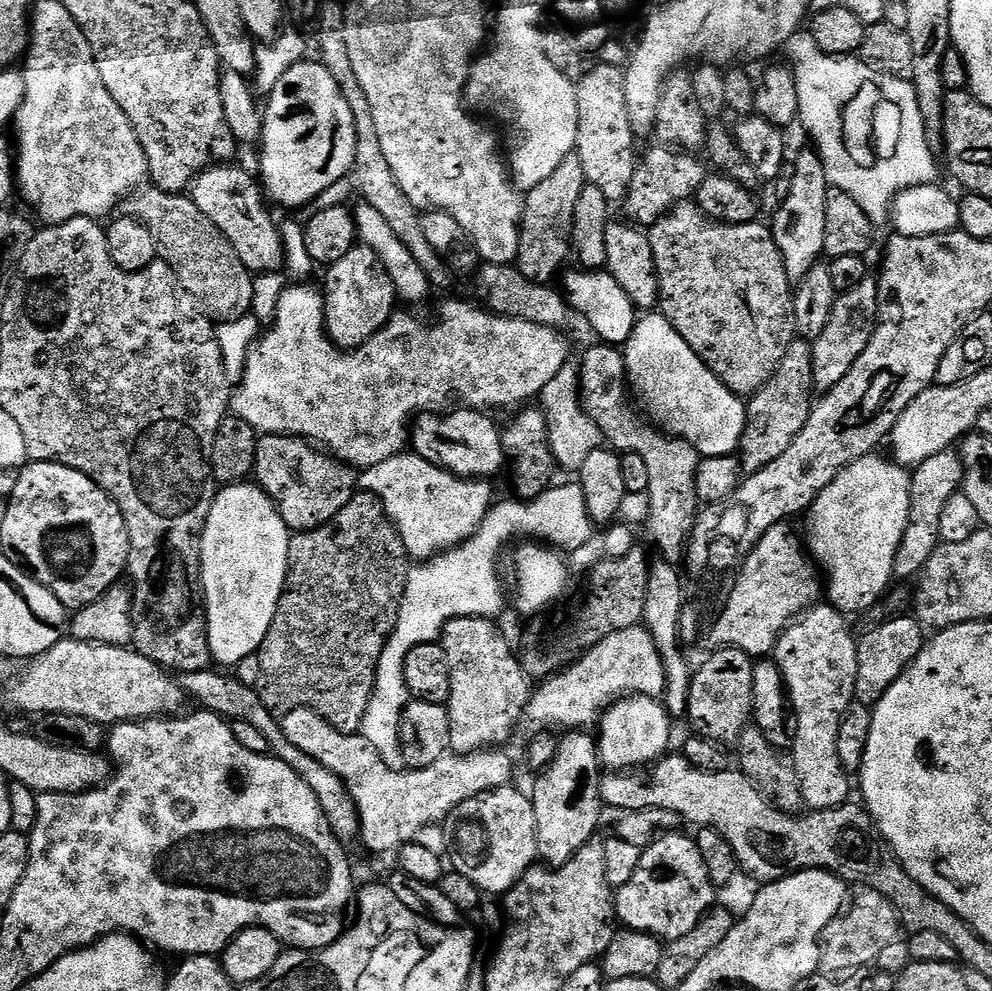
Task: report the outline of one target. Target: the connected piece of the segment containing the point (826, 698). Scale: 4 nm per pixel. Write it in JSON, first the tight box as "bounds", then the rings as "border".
{"bounds":[774,602,858,812],"border":[[[820,602],[795,622],[789,624],[776,644],[774,659],[784,674],[784,687],[790,697],[790,708],[794,713],[794,739],[790,744],[790,755],[796,773],[798,786],[805,805],[813,812],[841,808],[849,803],[849,773],[838,762],[838,726],[841,715],[853,704],[858,674],[857,637],[848,629],[845,613],[839,612],[827,602]]]}

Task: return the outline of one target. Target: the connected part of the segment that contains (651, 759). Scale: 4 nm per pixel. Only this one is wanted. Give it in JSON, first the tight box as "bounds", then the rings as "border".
{"bounds":[598,694,673,770],"border":[[[629,694],[615,701],[598,721],[601,765],[608,770],[631,770],[655,764],[671,749],[668,747],[672,744],[672,724],[673,717],[659,699]]]}

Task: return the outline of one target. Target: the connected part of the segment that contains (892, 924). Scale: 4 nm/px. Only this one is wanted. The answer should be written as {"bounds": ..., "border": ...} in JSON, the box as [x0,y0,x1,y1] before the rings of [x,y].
{"bounds":[819,884,902,974],"border":[[[865,884],[851,893],[843,912],[836,916],[819,938],[820,967],[824,974],[852,974],[855,968],[875,965],[882,950],[901,935],[902,925],[896,907],[878,890]]]}

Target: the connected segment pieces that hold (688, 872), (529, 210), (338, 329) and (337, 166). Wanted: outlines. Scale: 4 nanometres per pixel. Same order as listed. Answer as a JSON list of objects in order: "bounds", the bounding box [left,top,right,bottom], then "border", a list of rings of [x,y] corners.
[{"bounds":[615,831,718,942],"border":[[[679,831],[661,835],[649,848],[643,849],[634,878],[626,886],[615,889],[616,919],[625,929],[648,932],[659,936],[661,941],[671,942],[690,934],[717,903],[718,890],[710,882],[695,839],[680,835]]]},{"bounds":[514,154,585,285],"border":[[[573,154],[565,158],[562,166],[558,166],[558,170],[550,174],[550,178],[527,189],[524,196],[524,222],[514,264],[530,282],[551,285],[552,279],[565,271],[564,263],[572,256],[574,209],[585,183],[582,162]]]},{"bounds":[322,246,398,350],"border":[[[357,246],[350,250],[350,254],[345,254],[339,262],[327,265],[322,283],[324,293],[324,328],[328,332],[328,337],[339,348],[351,350],[360,348],[372,335],[388,325],[388,321],[394,315],[394,309],[398,304],[398,297],[394,290],[386,270],[380,265],[380,259],[374,254],[374,250],[363,246]]]},{"bounds":[258,62,354,208],"border":[[[301,62],[290,70],[286,70],[286,74],[282,74],[282,78],[278,78],[278,86],[274,86],[274,90],[267,93],[268,105],[263,105],[262,108],[260,139],[258,141],[258,149],[260,148],[260,176],[258,172],[258,180],[262,185],[263,195],[273,205],[275,205],[274,203],[281,204],[284,208],[300,208],[303,204],[318,199],[323,192],[330,191],[343,176],[345,179],[351,173],[354,162],[354,114],[350,114],[350,106],[346,106],[346,98],[342,98],[342,90],[338,90],[338,82],[334,82],[334,78],[330,78],[330,70],[326,70],[319,62],[308,63]]]}]

